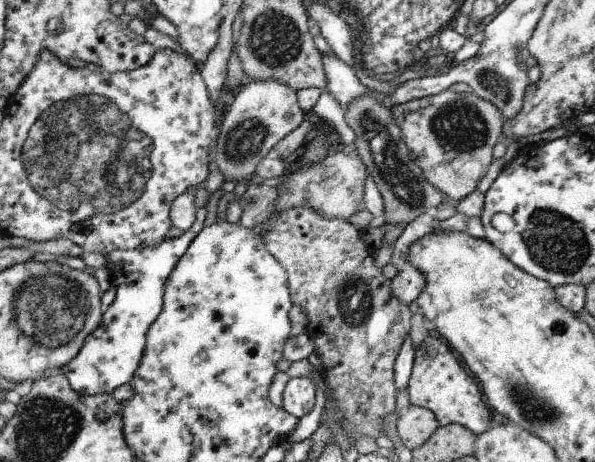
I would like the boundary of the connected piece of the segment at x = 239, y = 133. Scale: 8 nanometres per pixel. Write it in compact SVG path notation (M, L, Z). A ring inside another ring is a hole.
M268 78L242 86L234 102L225 109L217 143L211 152L223 182L248 183L257 179L256 166L262 158L271 155L282 138L300 126L304 115L297 101L297 91L284 83Z

